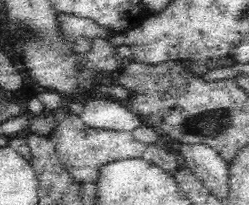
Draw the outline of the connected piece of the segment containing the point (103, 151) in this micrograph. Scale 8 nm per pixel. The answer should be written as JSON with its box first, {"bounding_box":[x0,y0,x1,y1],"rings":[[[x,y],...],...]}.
{"bounding_box":[48,115,185,185],"rings":[[[66,115],[58,121],[55,129],[48,137],[55,143],[60,162],[68,170],[74,181],[80,185],[97,180],[97,169],[108,162],[120,161],[124,158],[144,158],[146,161],[154,162],[168,173],[174,174],[185,167],[184,162],[176,153],[172,153],[168,147],[162,147],[158,143],[142,143],[134,137],[134,133],[128,130],[96,129],[86,125],[82,116]]]}

